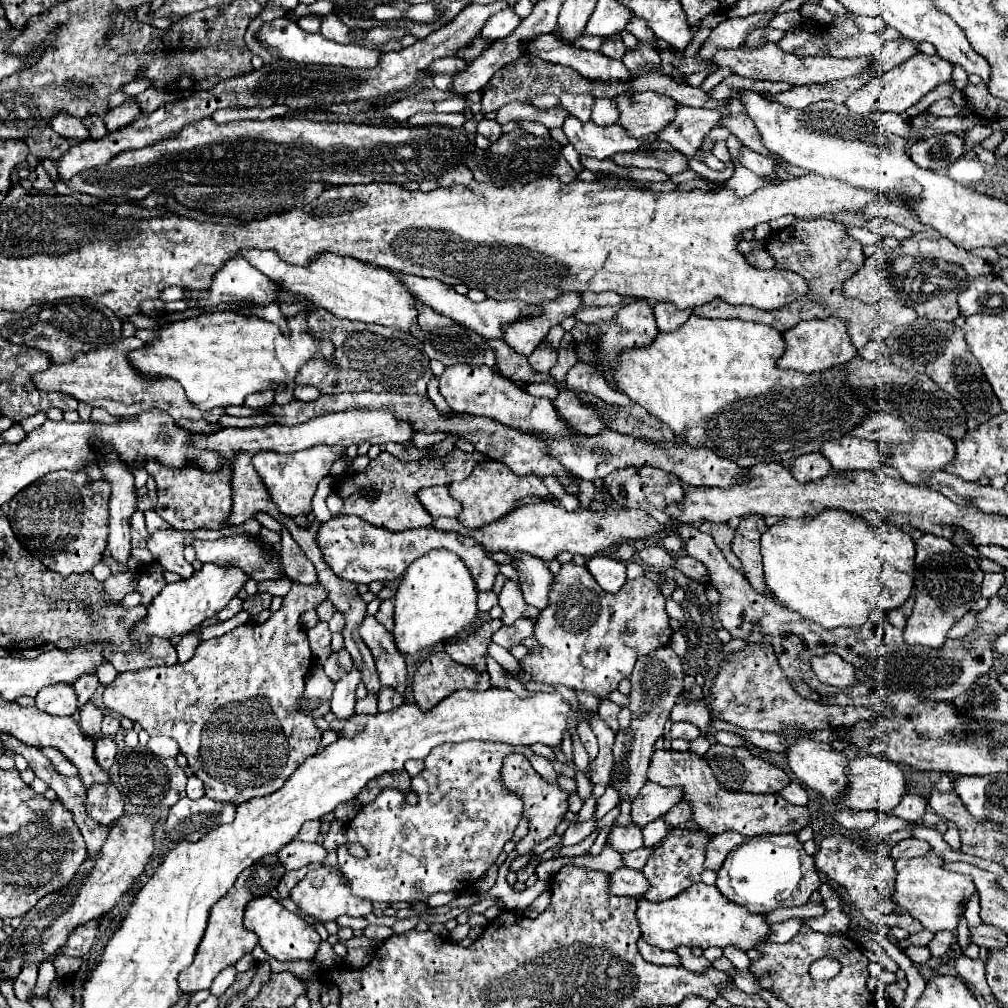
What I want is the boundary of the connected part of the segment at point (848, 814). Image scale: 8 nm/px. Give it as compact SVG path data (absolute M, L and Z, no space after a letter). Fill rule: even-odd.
M837 809L833 819L845 829L869 829L877 819L877 811L855 811L855 809Z

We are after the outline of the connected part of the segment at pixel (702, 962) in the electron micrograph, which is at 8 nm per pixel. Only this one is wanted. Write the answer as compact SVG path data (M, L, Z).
M689 947L675 949L675 951L681 955L681 965L683 965L687 971L691 971L691 973L703 975L703 973L709 969L709 965L711 965L711 961L707 961L705 957L695 957Z

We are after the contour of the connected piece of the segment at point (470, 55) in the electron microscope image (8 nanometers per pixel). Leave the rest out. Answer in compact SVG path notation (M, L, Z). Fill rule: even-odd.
M475 35L475 37L469 41L467 47L463 47L463 49L457 51L457 55L459 55L461 59L465 59L465 61L473 61L473 59L477 59L477 57L483 53L483 49L487 49L489 45L491 45L489 39L481 37L481 35Z

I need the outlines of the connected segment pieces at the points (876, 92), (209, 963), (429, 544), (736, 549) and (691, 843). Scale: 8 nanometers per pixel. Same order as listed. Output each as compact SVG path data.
M917 53L907 63L879 75L877 79L871 79L867 85L853 91L845 99L845 107L857 115L869 115L869 113L877 113L877 111L903 113L907 107L915 105L925 93L929 93L931 89L935 89L937 85L947 83L947 81L951 81L951 71L949 71L949 63L945 63L945 59Z
M265 857L263 861L257 861L255 865L247 867L235 881L235 885L229 889L229 893L225 897L221 897L215 907L209 913L209 921L207 921L207 929L205 935L199 943L195 961L177 977L177 983L181 987L183 993L197 993L203 989L209 989L213 979L229 965L235 965L245 953L251 953L253 947L257 945L257 937L255 933L243 929L243 911L245 905L261 895L267 895L271 889L277 887L279 879L283 877L283 869L279 869L277 857Z
M333 517L325 521L319 527L317 533L319 547L323 549L325 561L331 565L331 569L353 583L371 583L371 581L395 581L399 579L407 567L419 559L421 555L429 553L431 549L449 549L467 565L475 585L479 591L489 591L493 587L497 571L497 563L489 557L485 549L479 549L471 537L463 537L457 533L441 531L435 527L423 527L413 531L387 531L379 529L375 525L365 523L359 517Z
M757 515L743 517L739 527L735 529L731 549L743 563L743 575L749 579L753 589L757 593L769 595L767 587L763 585L763 563L761 563L761 553L759 553L759 539L765 529L767 525L763 517L757 517Z
M673 829L667 837L665 843L661 847L655 847L655 853L649 857L647 865L643 867L643 873L649 881L649 891L645 895L645 899L649 901L667 901L675 895L679 895L681 891L689 889L691 885L701 881L701 873L703 873L703 849L707 845L711 837L699 829L695 831L687 831L687 829Z

